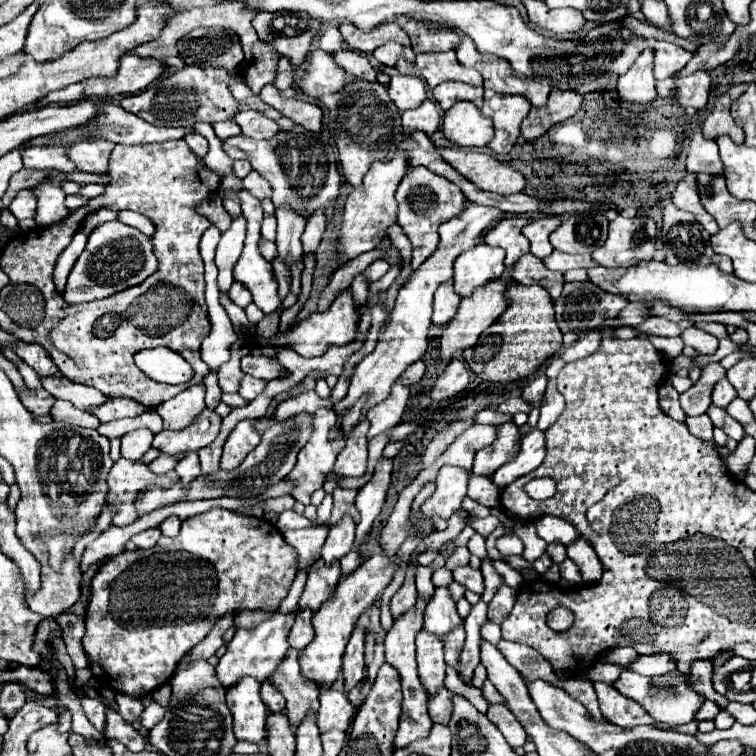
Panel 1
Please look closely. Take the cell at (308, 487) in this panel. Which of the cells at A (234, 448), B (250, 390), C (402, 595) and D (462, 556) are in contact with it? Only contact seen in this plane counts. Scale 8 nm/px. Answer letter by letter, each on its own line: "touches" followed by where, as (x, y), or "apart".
A: apart
B: apart
C: apart
D: apart

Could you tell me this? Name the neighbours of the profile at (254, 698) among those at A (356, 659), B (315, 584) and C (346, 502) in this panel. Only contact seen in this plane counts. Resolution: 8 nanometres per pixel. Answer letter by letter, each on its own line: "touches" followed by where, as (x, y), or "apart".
A: apart
B: apart
C: apart

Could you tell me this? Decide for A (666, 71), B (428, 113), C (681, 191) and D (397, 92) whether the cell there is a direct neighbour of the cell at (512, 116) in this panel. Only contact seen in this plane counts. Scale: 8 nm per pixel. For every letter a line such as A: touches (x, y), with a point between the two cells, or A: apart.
A: apart
B: apart
C: apart
D: apart

